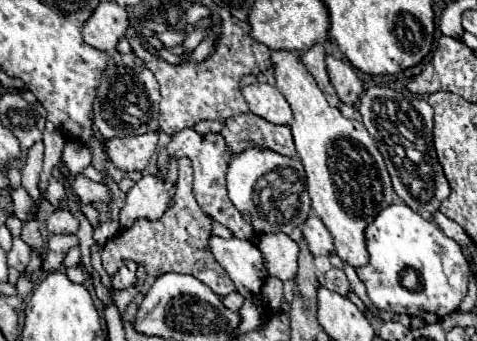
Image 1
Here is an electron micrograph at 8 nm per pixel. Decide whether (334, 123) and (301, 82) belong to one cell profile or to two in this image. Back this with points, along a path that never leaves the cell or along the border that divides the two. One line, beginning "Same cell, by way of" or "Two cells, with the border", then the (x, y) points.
Same cell, by way of (314, 118), (313, 96)

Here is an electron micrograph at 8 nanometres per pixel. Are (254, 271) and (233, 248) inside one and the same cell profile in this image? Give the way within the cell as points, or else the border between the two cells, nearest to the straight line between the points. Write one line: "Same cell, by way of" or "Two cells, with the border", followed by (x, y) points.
Same cell, by way of (253, 272)

